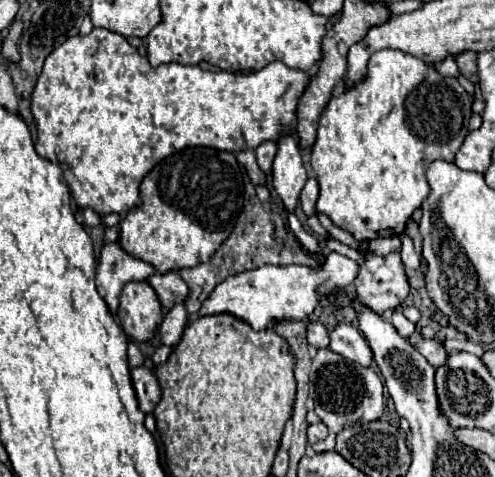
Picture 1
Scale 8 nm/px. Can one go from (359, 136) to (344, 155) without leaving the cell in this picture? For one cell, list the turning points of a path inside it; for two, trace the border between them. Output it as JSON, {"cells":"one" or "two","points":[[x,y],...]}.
{"cells":"one","points":[[356,149]]}

